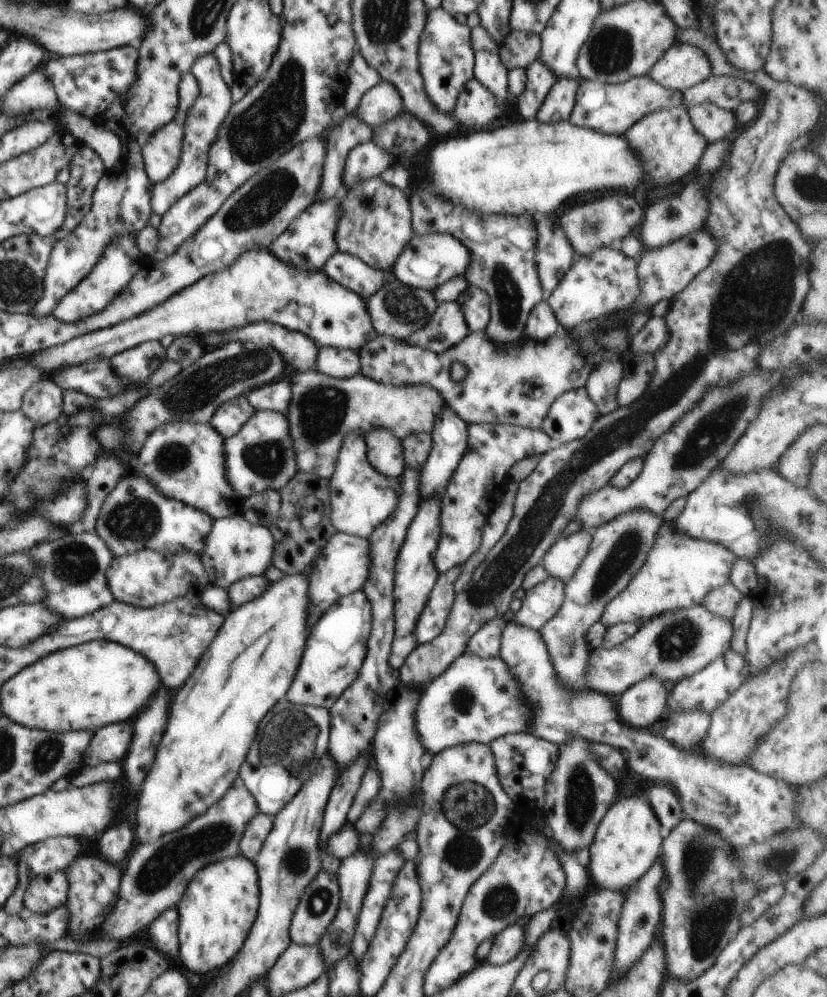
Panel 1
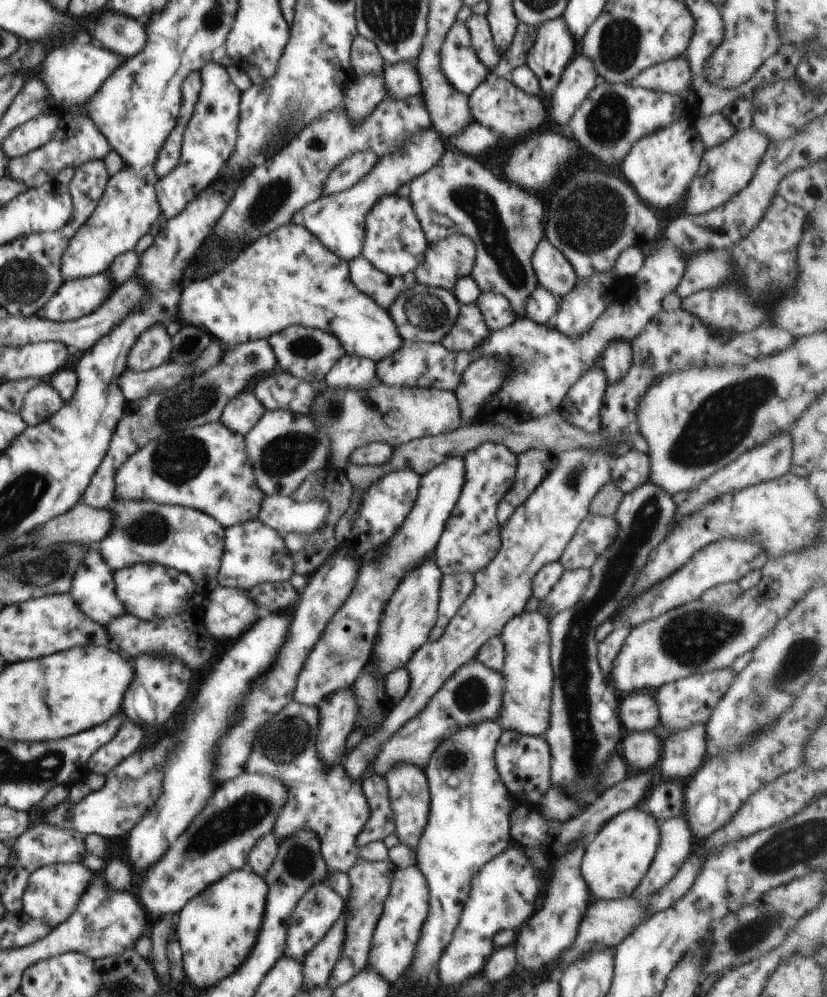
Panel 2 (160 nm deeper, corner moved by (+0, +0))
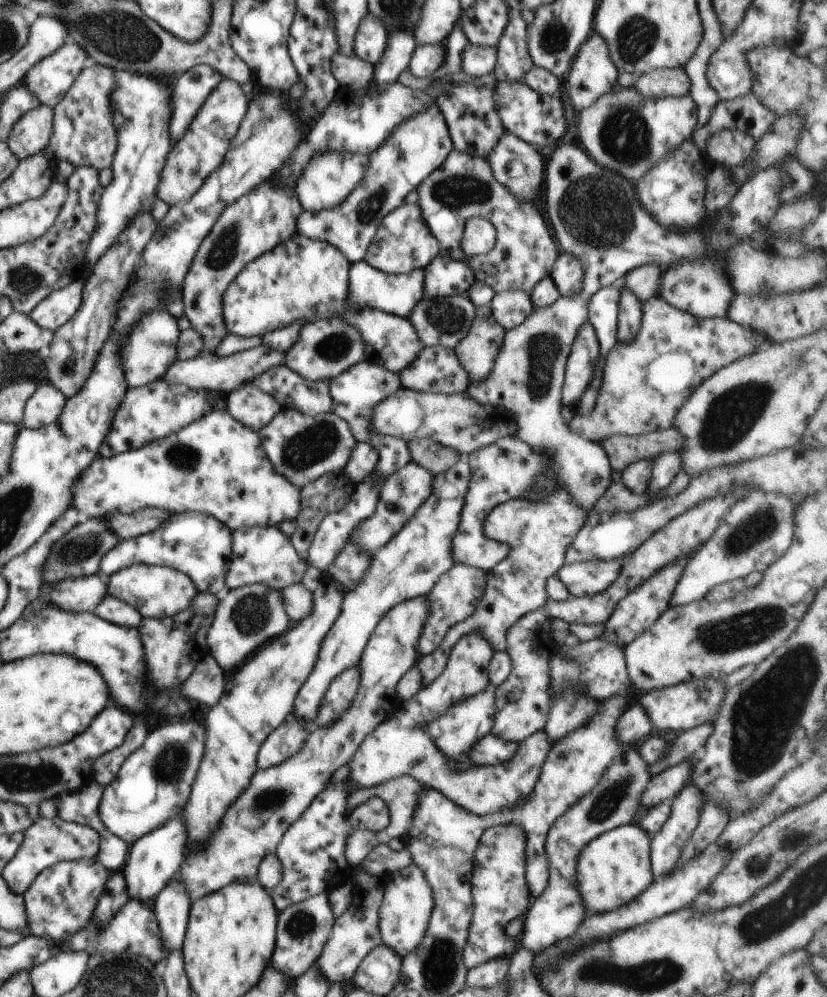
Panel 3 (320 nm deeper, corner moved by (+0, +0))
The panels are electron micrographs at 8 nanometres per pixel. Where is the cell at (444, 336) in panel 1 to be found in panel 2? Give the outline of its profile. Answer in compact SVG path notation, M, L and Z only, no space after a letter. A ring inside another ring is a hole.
M476 303L461 305L457 321L441 340L449 351L475 351L492 332Z

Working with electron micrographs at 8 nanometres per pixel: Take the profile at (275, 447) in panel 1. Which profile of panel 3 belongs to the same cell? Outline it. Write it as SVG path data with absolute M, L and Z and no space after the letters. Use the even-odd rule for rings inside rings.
M283 409L257 433L275 471L298 488L328 472L344 471L357 443L349 424L334 411L309 415L296 409Z

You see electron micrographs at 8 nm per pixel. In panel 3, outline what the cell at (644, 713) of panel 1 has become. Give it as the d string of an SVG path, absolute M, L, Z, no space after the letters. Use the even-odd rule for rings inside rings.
M630 706L615 724L615 730L618 732L618 738L624 744L638 744L642 742L652 730L648 715L640 706Z

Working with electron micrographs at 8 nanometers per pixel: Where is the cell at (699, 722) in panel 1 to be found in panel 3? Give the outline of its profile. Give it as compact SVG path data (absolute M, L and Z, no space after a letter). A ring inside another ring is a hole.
M683 762L656 773L643 789L641 805L651 809L660 803L671 802L690 782L690 764Z

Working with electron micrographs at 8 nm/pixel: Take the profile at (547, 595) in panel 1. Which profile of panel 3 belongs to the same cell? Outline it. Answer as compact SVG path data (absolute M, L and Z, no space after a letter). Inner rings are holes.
M591 560L564 564L560 578L572 597L592 596L604 592L616 582L621 571L621 560Z

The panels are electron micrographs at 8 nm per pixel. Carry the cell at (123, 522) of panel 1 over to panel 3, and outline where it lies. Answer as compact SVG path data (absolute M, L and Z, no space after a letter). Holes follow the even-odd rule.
M186 511L175 513L162 528L119 543L107 552L100 561L99 573L105 579L111 574L133 564L160 565L172 567L192 579L199 592L222 594L226 588L225 578L232 556L232 530L213 516Z

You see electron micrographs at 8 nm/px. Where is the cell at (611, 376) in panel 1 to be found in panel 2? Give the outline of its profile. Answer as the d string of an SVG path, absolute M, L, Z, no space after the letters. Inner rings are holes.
M612 339L604 349L601 365L607 376L607 386L620 380L627 373L632 360L633 348L626 339Z

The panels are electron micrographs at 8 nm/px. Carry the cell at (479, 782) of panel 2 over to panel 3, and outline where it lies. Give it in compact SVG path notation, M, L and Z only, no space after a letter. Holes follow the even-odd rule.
M488 685L482 692L467 696L464 700L454 703L444 714L437 716L422 726L422 730L434 741L434 744L446 754L446 758L454 758L460 762L468 762L468 748L472 748L476 741L491 732L495 719L495 688Z

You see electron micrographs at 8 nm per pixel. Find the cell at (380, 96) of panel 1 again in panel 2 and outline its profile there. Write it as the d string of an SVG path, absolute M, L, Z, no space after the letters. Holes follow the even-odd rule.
M406 60L392 66L384 66L384 76L386 76L386 86L390 96L408 98L408 96L416 96L418 92L422 94L420 74L416 72L416 66Z

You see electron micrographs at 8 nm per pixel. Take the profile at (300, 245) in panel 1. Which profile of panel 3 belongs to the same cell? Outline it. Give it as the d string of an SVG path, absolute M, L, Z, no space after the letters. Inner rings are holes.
M431 100L423 111L396 126L384 144L369 154L369 163L360 184L342 204L327 211L302 210L297 220L297 232L335 246L352 263L364 260L382 219L401 207L406 196L439 169L453 149L445 118L439 106Z

